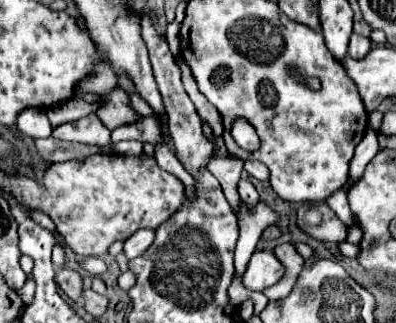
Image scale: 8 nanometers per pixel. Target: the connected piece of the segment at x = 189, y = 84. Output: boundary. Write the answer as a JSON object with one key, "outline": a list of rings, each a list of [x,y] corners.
{"outline":[[[179,57],[179,67],[181,67],[181,73],[183,73],[183,85],[185,85],[185,91],[187,91],[187,95],[191,97],[193,105],[197,107],[199,117],[211,125],[215,137],[221,137],[221,133],[223,133],[221,115],[219,115],[217,109],[205,99],[205,95],[197,89],[197,83],[195,83],[195,79],[193,79],[193,73],[191,73],[189,65],[185,63],[185,59],[181,59],[181,57]]]}

